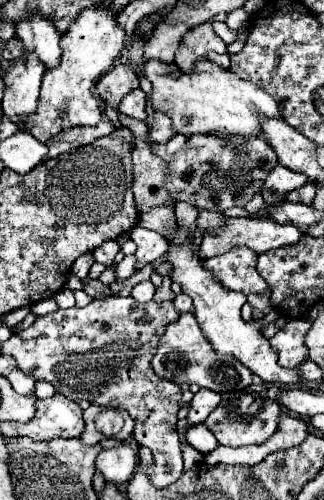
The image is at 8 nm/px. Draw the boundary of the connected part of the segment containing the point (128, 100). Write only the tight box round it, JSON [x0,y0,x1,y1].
[119,88,147,120]

